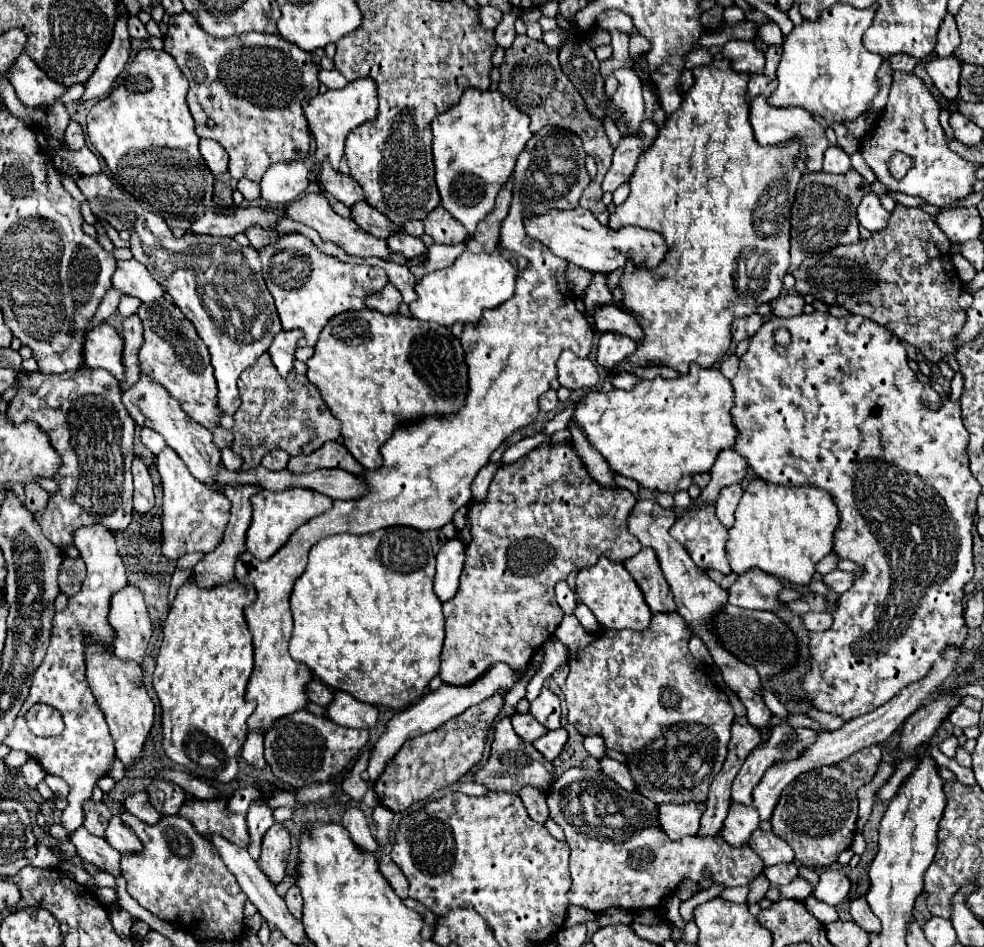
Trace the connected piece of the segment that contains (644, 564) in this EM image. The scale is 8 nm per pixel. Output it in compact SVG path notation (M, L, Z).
M641 548L641 552L635 558L629 558L623 566L627 568L627 572L633 576L633 580L641 588L645 602L653 614L677 610L677 606L671 598L671 590L659 570L659 562L657 562L653 550Z

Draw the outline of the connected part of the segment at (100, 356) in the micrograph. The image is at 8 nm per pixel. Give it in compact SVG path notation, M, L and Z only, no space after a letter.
M103 322L87 334L83 356L89 368L105 368L117 380L123 380L121 352L123 352L123 338L111 324Z

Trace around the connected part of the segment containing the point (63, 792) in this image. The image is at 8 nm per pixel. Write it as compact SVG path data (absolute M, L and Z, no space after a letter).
M47 774L47 776L45 776L45 784L53 790L55 796L67 796L67 784L65 784L63 778L57 778L57 776Z

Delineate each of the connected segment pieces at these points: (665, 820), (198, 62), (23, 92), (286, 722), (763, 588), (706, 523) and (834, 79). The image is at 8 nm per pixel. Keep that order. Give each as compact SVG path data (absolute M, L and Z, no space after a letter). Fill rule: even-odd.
M705 802L663 804L659 806L659 822L671 840L679 840L685 836L695 836L699 832L703 812Z
M175 14L169 18L169 32L163 38L165 50L175 58L179 70L189 80L187 104L195 118L195 128L199 138L213 138L217 140L229 154L229 174L235 180L249 178L259 182L267 168L275 162L285 160L303 160L309 152L311 132L307 128L307 120L303 118L301 100L311 96L309 92L319 92L319 64L315 56L301 50L293 42L287 42L279 34L239 34L231 38L215 38L209 32L201 30L197 20L189 14ZM273 74L281 76L281 84L271 82ZM207 120L213 120L213 126L207 126Z
M21 52L19 58L11 64L7 78L13 88L17 88L17 98L29 108L53 104L67 90L65 86L59 86L59 82L51 82L25 52Z
M297 710L279 718L265 734L265 760L273 776L291 788L303 788L313 782L327 782L343 772L359 750L367 744L369 730L343 728L325 716L315 716L307 710Z
M747 570L747 574L739 574L731 584L729 602L733 606L749 608L749 610L773 610L779 608L777 592L783 586L771 574L763 574L763 570Z
M691 504L689 512L679 518L669 528L671 536L677 536L695 564L703 570L713 568L723 574L731 574L727 556L725 556L725 542L727 542L727 528L715 518L715 506L695 506Z
M833 4L819 14L817 20L803 20L801 26L795 26L783 42L781 60L777 66L777 90L771 94L771 106L801 106L807 112L817 112L825 116L831 124L843 124L843 120L853 120L863 114L879 90L877 70L883 62L879 54L869 52L863 46L863 34L873 24L873 16L877 6L869 8L853 8L851 4Z

